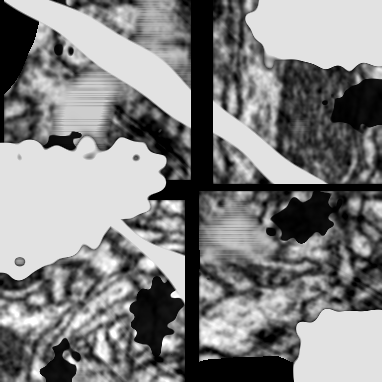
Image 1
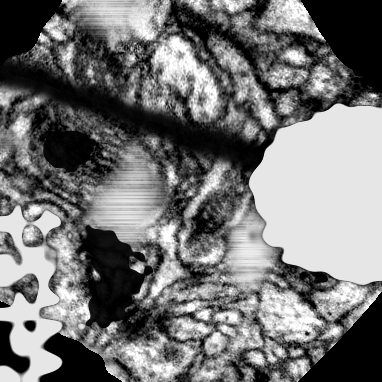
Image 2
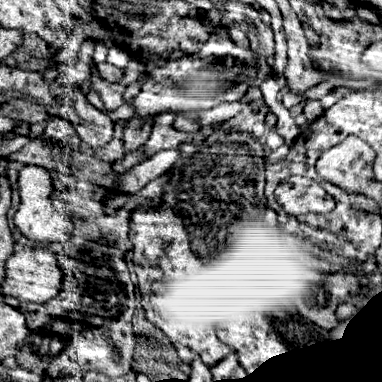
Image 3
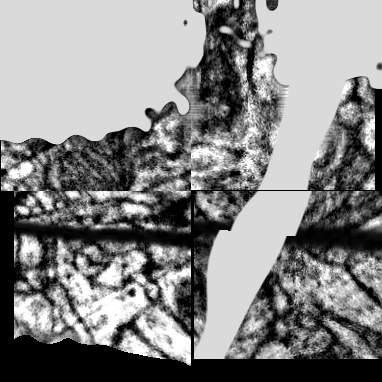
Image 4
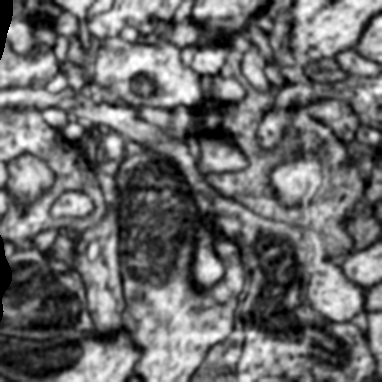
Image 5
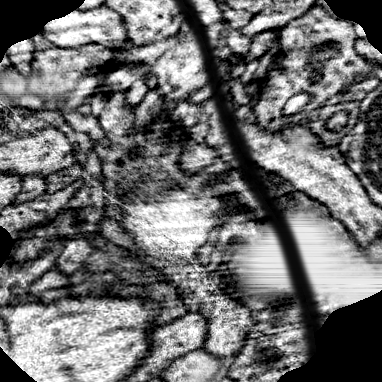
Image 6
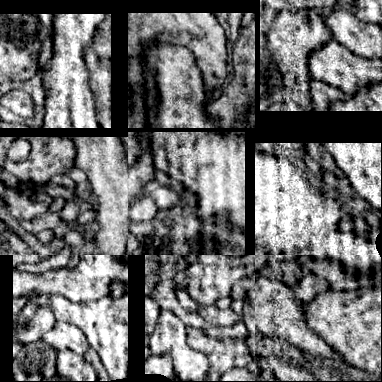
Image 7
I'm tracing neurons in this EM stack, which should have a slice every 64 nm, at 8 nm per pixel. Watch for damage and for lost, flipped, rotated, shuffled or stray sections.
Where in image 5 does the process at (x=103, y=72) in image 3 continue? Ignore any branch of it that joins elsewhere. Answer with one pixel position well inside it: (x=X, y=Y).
(x=252, y=66)

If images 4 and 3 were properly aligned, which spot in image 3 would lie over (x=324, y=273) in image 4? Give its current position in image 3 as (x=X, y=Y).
(x=31, y=24)

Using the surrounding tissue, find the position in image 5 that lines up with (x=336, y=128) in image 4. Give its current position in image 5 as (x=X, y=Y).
(x=348, y=254)

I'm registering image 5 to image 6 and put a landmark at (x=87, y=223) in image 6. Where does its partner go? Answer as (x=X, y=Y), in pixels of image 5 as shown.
(x=342, y=125)

